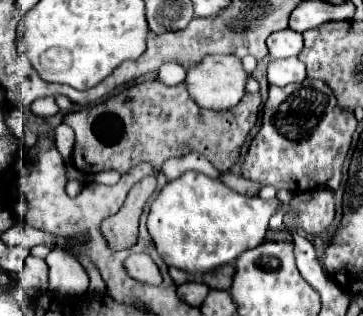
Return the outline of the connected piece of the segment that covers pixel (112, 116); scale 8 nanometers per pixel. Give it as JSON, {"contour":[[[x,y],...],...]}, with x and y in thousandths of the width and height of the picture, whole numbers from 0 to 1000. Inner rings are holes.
{"contour":[[[427,247],[344,278],[251,342],[190,354],[174,386],[207,418],[196,513],[229,551],[273,551],[284,538],[344,551],[383,513],[410,513],[438,538],[460,500],[499,500],[521,481],[548,481],[598,538],[625,544],[653,513],[658,468],[708,386],[713,329],[713,291],[675,291],[647,342],[620,348],[620,367],[603,367],[603,354],[559,348],[537,329],[510,266],[455,272]]]}

